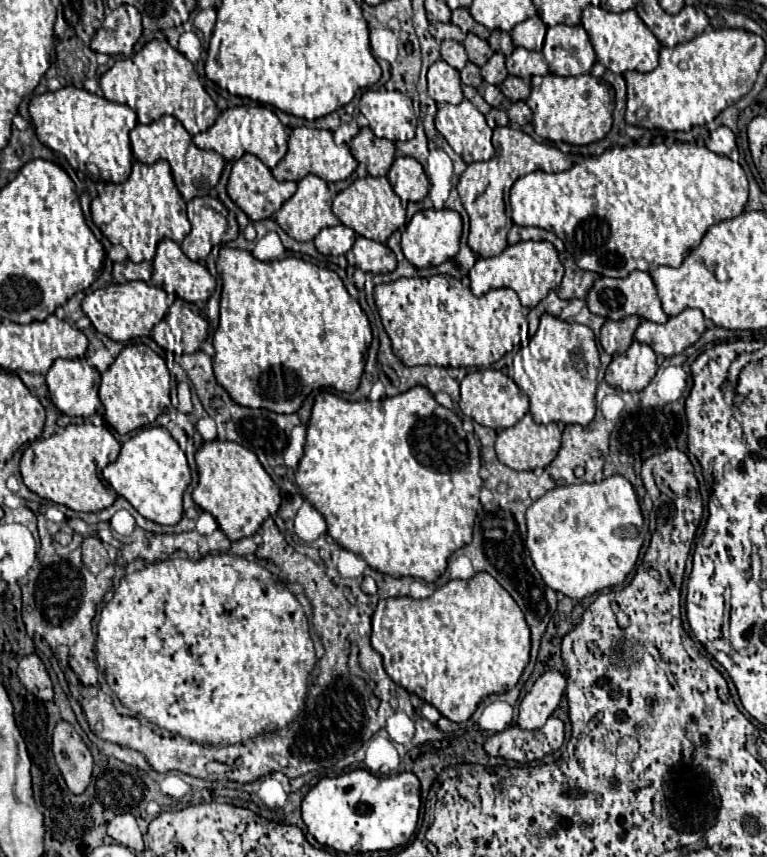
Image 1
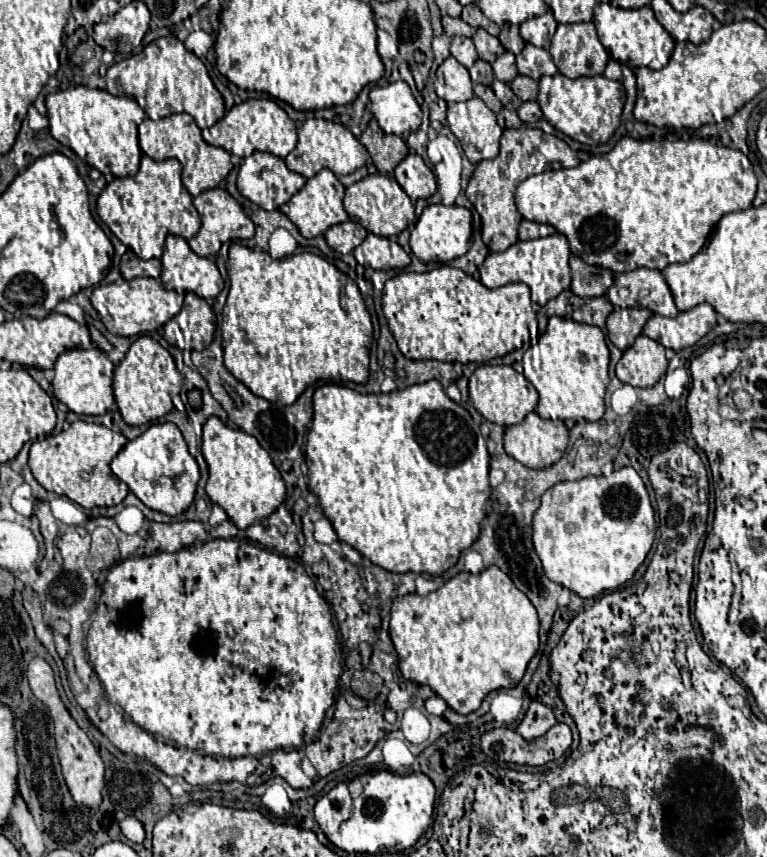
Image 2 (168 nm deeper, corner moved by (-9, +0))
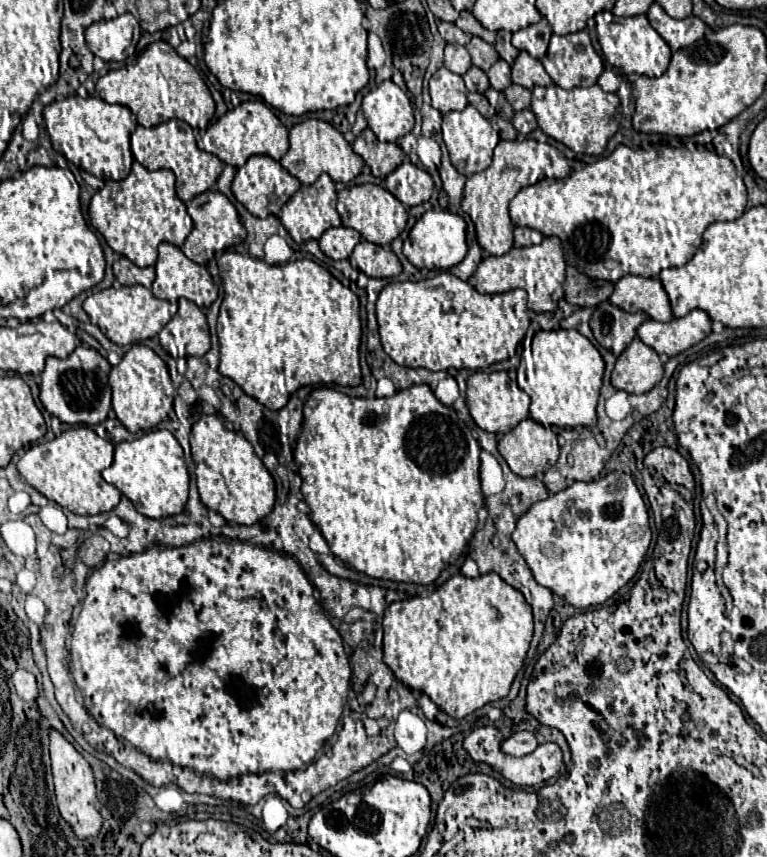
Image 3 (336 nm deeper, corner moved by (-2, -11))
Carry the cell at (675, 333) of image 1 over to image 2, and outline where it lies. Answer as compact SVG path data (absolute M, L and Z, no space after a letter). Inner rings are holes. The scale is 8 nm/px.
M696 305L690 311L678 313L674 319L652 315L644 325L644 335L678 353L700 341L716 325L716 317L710 305Z

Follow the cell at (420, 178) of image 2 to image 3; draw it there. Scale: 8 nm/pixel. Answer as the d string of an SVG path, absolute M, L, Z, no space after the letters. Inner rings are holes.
M409 158L403 160L401 166L397 166L387 178L385 178L385 188L399 198L407 208L423 204L431 198L433 194L433 178L429 172L417 168L415 164L409 162Z

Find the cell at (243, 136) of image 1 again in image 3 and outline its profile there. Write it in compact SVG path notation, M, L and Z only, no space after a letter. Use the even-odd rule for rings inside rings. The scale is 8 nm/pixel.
M253 100L239 104L237 108L221 116L215 124L211 124L203 134L203 146L205 152L211 152L225 164L239 168L247 162L249 156L255 154L267 154L275 160L281 160L281 156L289 150L289 138L287 138L287 128L279 122L279 118L271 112L271 108L259 100Z

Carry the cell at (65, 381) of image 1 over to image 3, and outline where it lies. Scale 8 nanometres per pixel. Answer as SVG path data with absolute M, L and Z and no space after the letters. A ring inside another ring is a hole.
M77 346L75 352L61 360L51 356L41 372L39 398L47 412L57 416L65 424L101 424L107 420L111 410L111 386L109 386L111 364L97 350L89 346Z

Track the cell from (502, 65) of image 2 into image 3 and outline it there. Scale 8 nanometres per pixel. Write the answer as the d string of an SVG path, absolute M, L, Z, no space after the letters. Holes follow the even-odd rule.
M497 60L487 72L487 76L495 90L505 90L511 84L511 66L505 60Z

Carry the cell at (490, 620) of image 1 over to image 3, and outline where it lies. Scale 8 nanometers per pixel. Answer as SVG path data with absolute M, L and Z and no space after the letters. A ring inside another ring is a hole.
M495 572L479 578L457 574L427 596L393 602L385 610L383 618L385 664L405 686L427 694L451 718L465 718L473 710L505 698L515 674L523 666L532 638L531 606L525 602L519 590L509 586Z

